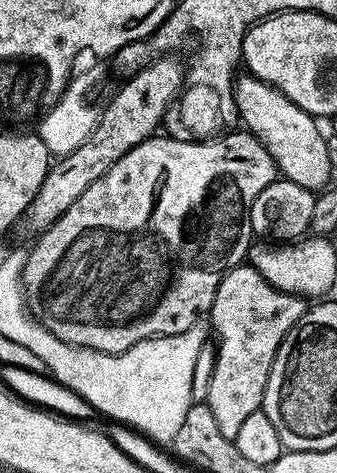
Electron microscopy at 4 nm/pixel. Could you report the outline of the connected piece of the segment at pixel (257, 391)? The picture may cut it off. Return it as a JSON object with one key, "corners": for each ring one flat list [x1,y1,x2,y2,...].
{"corners":[[246,262,231,268,220,282,208,313,208,324,213,335,215,332,222,341,214,356,214,369,206,384,204,403,209,406,224,438,234,440,248,414,261,409,264,386,268,386,268,374,272,370,276,350,288,330,300,322,307,307,303,297,274,288]]}

